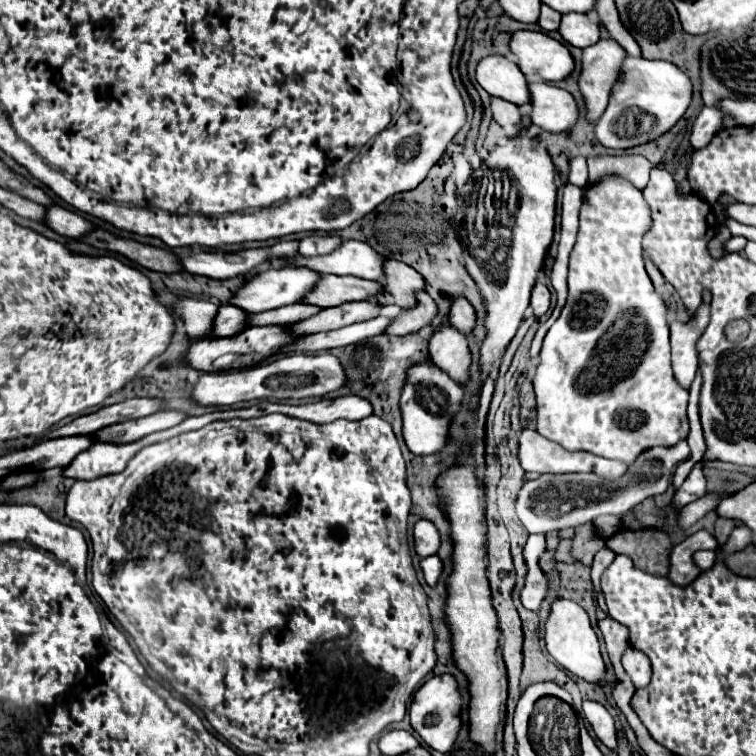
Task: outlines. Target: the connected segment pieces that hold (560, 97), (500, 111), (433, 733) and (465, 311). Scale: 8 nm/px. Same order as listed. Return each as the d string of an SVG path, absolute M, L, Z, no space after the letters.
M531 83L531 105L533 123L549 133L567 131L579 121L575 97L551 83Z
M493 97L491 99L491 109L493 109L493 119L501 127L505 127L505 125L519 125L519 121L521 121L521 111L513 103L507 103L503 99Z
M449 673L431 677L423 687L417 689L417 693L413 697L413 703L409 707L411 725L431 749L447 753L455 745L457 735L461 731L461 725L463 725L461 707L463 707L463 699L461 699L461 693L459 693L457 679Z
M457 297L453 301L453 305L451 305L451 325L457 331L461 331L463 335L473 333L473 329L477 325L477 311L465 297Z

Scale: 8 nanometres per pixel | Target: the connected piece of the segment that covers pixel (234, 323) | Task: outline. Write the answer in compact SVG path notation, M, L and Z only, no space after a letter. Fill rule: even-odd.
M223 305L215 317L215 337L233 337L249 327L249 313L235 307Z

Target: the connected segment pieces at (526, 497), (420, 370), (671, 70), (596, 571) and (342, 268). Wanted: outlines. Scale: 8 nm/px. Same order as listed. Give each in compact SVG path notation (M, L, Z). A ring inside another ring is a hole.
M681 441L679 445L673 447L653 447L643 451L637 457L635 465L619 481L605 481L589 473L541 475L539 479L527 481L523 485L517 497L517 515L523 521L523 525L529 529L529 533L541 533L541 531L549 533L553 529L577 527L601 515L625 515L643 499L665 493L665 489L671 485L671 477L677 463L685 461L687 457L689 457L689 445L687 441Z
M415 365L407 377L407 385L401 397L403 409L403 437L411 453L415 455L435 455L445 449L449 439L449 429L453 417L461 411L465 403L465 391L447 373L439 371L435 365Z
M629 57L623 67L625 71L615 83L609 105L595 127L597 139L611 149L629 149L659 139L685 115L693 99L691 79L669 61Z
M603 547L601 551L597 551L597 555L595 555L595 559L593 559L593 565L591 565L591 579L593 579L595 591L597 591L597 595L599 595L599 603L601 603L601 607L603 607L603 609L605 609L605 605L603 605L603 599L601 599L599 577L601 577L601 573L603 573L611 563L613 563L613 559L615 559L615 553L613 553L611 549Z
M343 241L335 253L329 253L327 257L311 257L305 259L301 255L295 255L295 259L289 259L291 265L307 265L309 269L319 269L323 275L355 275L363 279L373 279L383 283L383 265L387 257L375 249L371 249L365 241Z

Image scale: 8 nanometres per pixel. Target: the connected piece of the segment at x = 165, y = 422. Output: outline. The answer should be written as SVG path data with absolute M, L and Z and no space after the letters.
M159 411L141 419L131 419L131 421L123 421L123 423L115 423L109 425L105 429L99 431L99 441L119 441L119 443L127 443L127 441L137 441L149 433L155 431L163 431L167 427L179 425L187 415L183 411Z

